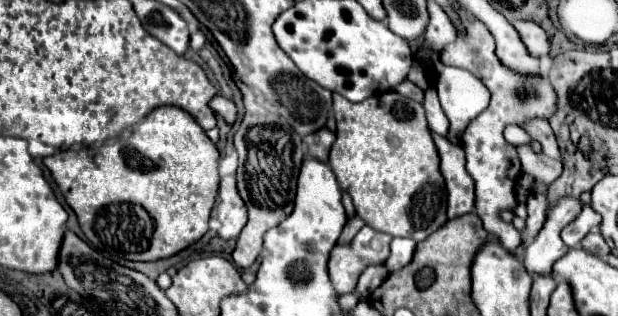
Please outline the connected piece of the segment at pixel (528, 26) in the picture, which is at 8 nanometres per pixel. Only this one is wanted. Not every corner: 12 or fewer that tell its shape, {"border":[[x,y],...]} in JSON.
{"border":[[512,21],[534,57],[548,55],[550,43],[540,25]]}

